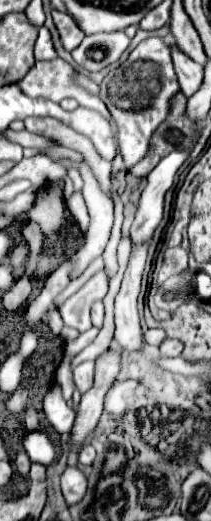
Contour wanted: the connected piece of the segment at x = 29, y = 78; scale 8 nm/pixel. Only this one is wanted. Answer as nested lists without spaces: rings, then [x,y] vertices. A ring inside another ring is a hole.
[[[61,58],[35,62],[35,66],[17,84],[31,98],[47,98],[53,102],[61,102],[63,98],[75,98],[81,106],[99,106],[99,100],[77,84],[75,68]]]

